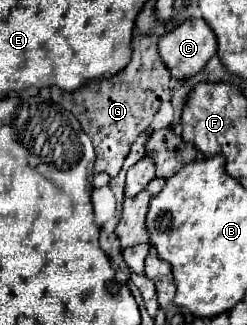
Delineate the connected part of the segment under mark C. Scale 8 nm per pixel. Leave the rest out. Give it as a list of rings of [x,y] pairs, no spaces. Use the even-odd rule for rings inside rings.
[[[191,17],[159,39],[159,55],[175,79],[199,73],[215,53],[217,37],[203,19]]]

